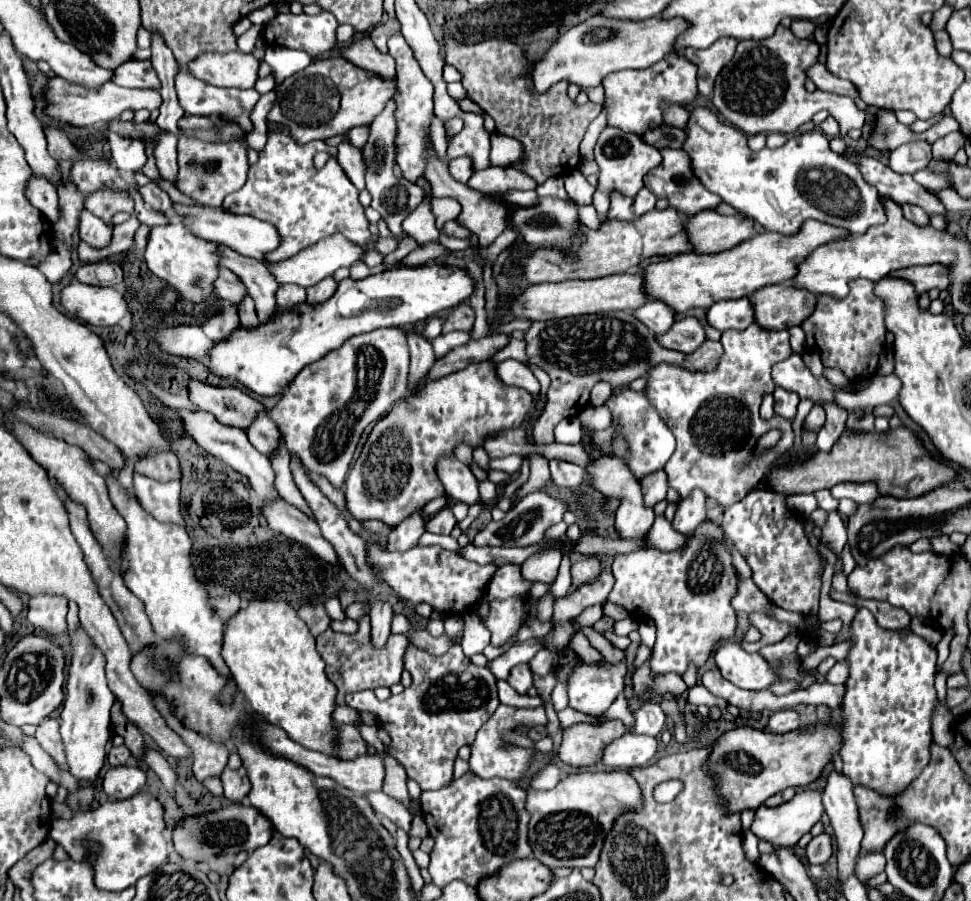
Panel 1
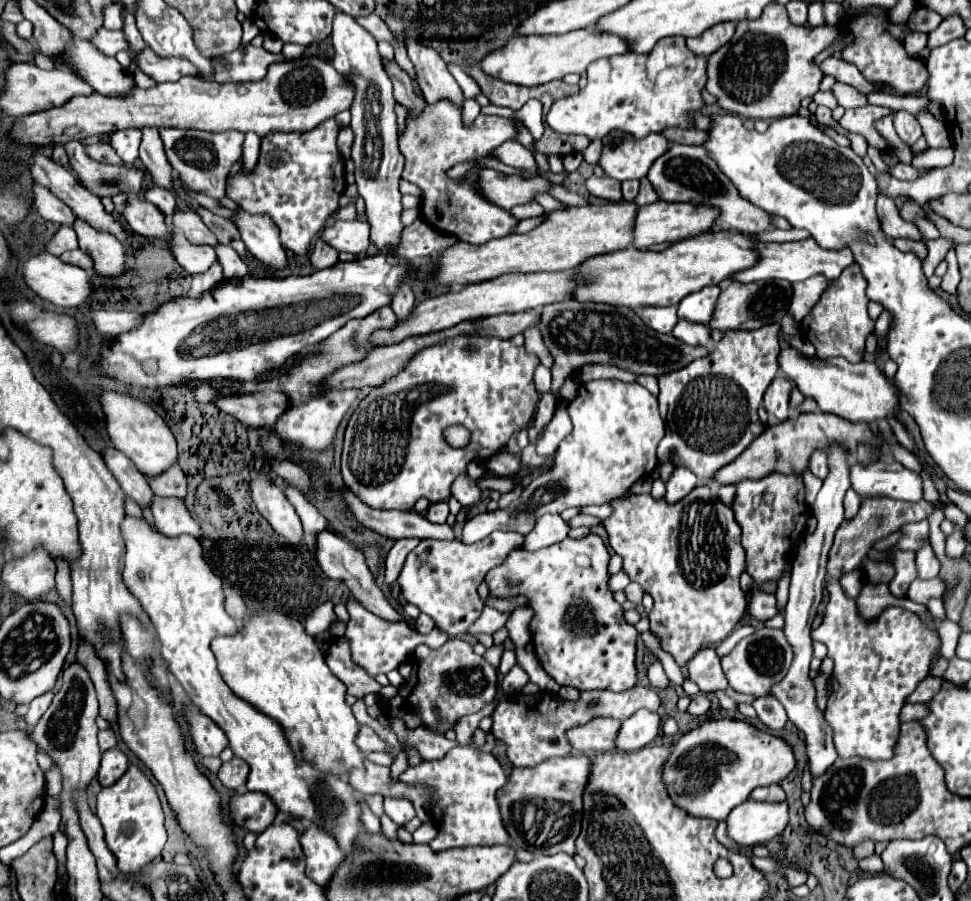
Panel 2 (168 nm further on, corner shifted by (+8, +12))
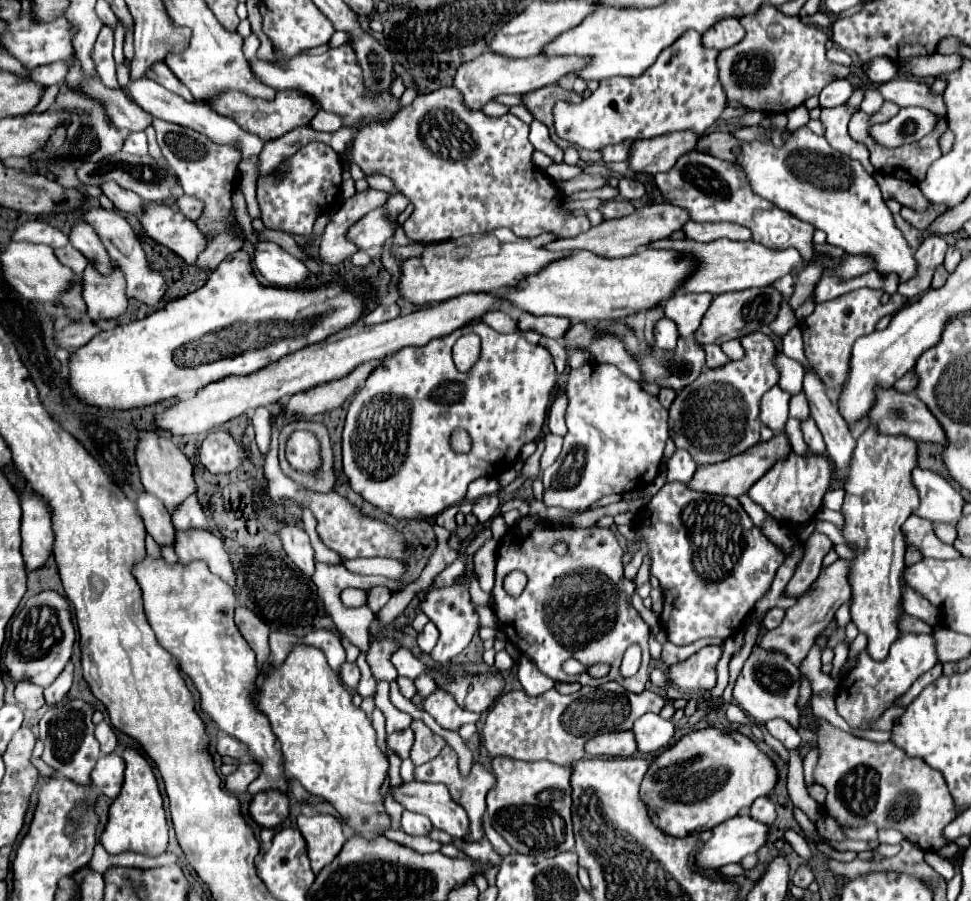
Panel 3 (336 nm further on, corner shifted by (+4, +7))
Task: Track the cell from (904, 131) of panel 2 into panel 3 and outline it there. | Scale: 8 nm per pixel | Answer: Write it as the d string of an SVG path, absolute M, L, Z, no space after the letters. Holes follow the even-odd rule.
M902 107L896 117L892 117L886 123L876 123L868 129L870 137L888 149L896 149L914 141L920 141L926 137L934 125L936 115L922 107Z

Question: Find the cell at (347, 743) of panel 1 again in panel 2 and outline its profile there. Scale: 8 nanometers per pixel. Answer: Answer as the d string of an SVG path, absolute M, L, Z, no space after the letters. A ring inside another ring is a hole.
M360 726L356 744L358 744L358 748L362 748L362 752L372 752L372 750L384 752L384 742L378 738L378 734L370 726Z

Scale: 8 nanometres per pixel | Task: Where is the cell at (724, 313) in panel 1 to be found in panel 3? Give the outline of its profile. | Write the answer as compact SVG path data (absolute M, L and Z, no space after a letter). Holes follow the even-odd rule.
M678 291L674 297L670 297L670 301L666 301L664 313L676 323L680 337L688 337L698 329L706 309L710 307L710 301L712 301L710 293L680 293Z

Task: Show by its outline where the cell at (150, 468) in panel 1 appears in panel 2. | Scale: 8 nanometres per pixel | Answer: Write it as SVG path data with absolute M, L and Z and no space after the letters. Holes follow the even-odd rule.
M172 464L162 476L146 476L150 488L158 496L186 496L186 476L178 464Z

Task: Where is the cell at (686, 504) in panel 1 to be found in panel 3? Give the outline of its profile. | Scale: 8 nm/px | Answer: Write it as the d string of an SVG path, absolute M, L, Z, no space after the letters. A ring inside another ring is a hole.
M676 449L668 461L668 481L688 483L696 471L694 459L684 449Z

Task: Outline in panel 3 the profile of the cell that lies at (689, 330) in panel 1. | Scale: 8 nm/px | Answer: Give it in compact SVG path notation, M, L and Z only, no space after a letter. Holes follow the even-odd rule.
M702 345L702 349L706 351L706 367L708 369L718 369L730 361L718 345Z

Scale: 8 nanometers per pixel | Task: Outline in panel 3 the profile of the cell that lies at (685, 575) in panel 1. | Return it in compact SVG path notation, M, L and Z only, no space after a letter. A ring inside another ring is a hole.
M666 483L650 503L638 511L634 527L638 537L644 537L648 543L648 555L652 557L650 571L658 577L664 593L662 623L668 641L674 645L688 645L702 637L726 639L734 635L744 627L756 601L768 593L776 569L784 563L782 549L754 527L736 497L692 491L682 483Z

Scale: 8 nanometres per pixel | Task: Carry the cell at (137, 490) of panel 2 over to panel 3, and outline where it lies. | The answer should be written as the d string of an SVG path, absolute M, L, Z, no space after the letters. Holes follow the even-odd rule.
M142 493L138 499L138 513L146 525L146 531L154 537L156 543L174 547L176 527L170 519L170 513L162 505L162 501L158 501L156 497L150 497L148 493Z

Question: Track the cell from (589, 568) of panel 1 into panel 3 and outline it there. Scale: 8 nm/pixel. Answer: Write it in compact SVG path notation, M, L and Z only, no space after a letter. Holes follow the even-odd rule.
M526 515L520 517L500 539L498 549L496 549L496 585L492 589L492 609L494 615L498 617L498 629L508 637L508 641L520 649L522 655L526 655L544 675L548 675L554 681L578 681L580 685L600 685L606 681L618 681L632 693L642 693L646 683L648 683L648 663L650 663L650 653L648 653L648 631L650 627L644 623L640 613L632 607L632 595L634 595L634 581L624 577L624 567L622 567L622 555L624 549L616 539L616 531L610 527L598 527L596 523L578 529L578 527L552 527L546 521L536 521L536 515ZM556 541L566 541L570 545L568 553L564 557L558 557L556 553L550 551L550 545ZM510 571L522 571L528 577L528 583L524 591L518 597L512 597L504 591L504 577ZM638 643L642 647L642 665L640 671L624 679L620 677L620 661L628 645ZM566 659L578 659L584 667L590 667L594 663L610 663L612 669L608 677L604 679L592 679L586 671L578 675L566 675L562 671L562 663Z

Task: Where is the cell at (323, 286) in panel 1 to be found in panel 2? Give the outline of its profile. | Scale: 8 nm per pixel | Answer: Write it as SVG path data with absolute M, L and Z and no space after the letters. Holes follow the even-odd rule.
M318 240L314 250L312 250L312 254L310 254L310 262L312 262L314 270L330 268L330 266L334 266L338 262L338 252L332 246L328 246L322 240Z

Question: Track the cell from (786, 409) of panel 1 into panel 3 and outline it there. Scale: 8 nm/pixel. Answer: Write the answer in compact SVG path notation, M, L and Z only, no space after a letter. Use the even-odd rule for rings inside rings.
M774 385L760 403L760 421L770 427L772 431L784 431L786 419L788 419L788 401L790 393L782 391L778 385Z

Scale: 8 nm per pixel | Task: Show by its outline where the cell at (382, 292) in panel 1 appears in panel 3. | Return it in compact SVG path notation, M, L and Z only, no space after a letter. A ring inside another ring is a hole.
M240 249L230 253L230 257L226 257L218 269L210 273L204 287L186 297L168 301L162 309L142 321L132 321L100 331L88 341L88 345L76 349L68 359L68 385L82 403L104 411L128 411L146 407L178 395L196 393L208 383L228 375L254 373L284 355L304 349L310 343L318 343L328 335L354 325L354 321L360 319L364 311L364 303L368 301L370 295L346 291L336 283L310 291L264 287L254 277L250 256L244 249Z

